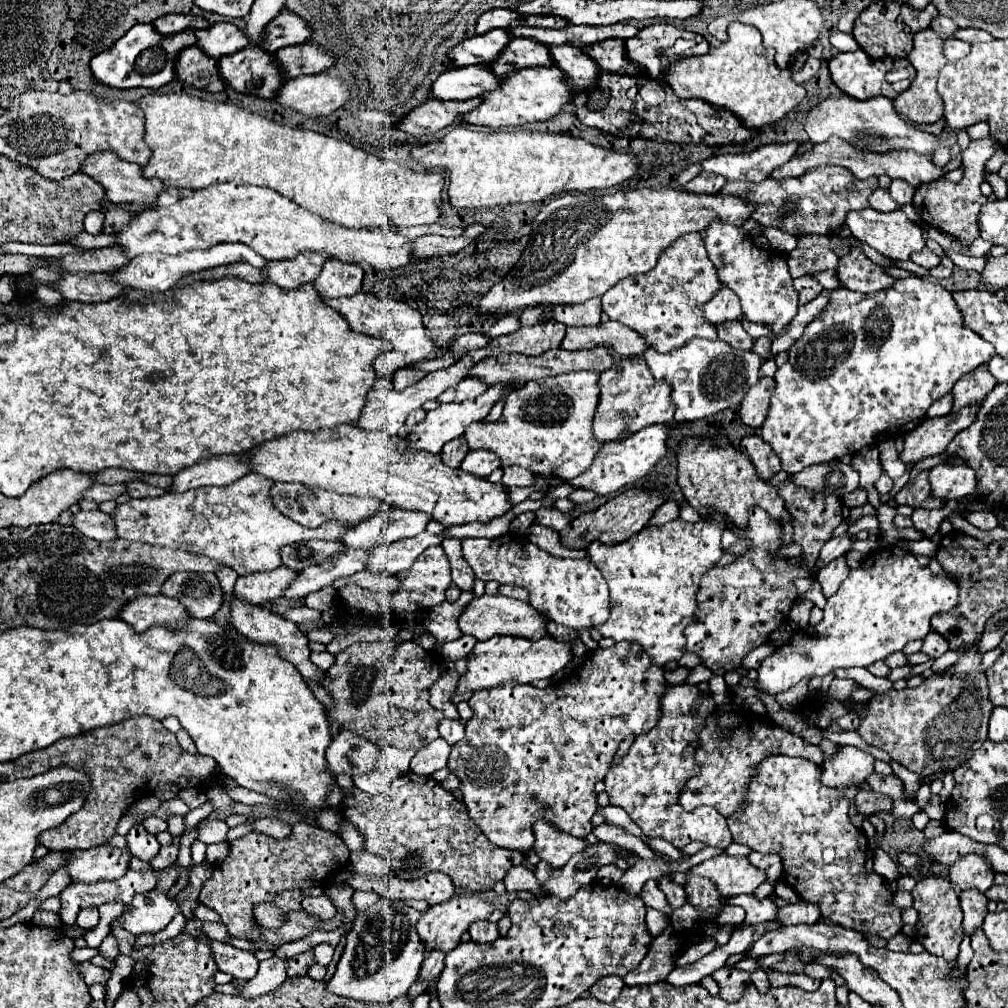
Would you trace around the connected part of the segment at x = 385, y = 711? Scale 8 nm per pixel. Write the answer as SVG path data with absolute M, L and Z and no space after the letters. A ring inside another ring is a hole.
M358 642L336 654L336 664L326 672L330 678L328 694L334 700L334 708L328 710L328 720L338 722L340 728L358 734L360 738L368 738L380 746L396 746L396 748L422 748L436 740L438 722L444 718L442 712L428 704L430 692L428 688L440 678L440 660L418 646L416 642Z

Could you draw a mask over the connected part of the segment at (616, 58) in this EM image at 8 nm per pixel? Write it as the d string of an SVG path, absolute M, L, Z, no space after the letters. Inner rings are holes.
M604 40L584 46L582 50L586 50L586 54L590 54L590 58L594 58L594 62L598 62L598 66L602 66L602 70L606 72L628 74L628 76L640 74L640 68L626 58L624 40Z

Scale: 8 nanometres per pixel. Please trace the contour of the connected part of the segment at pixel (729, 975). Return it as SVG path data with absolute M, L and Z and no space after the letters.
M720 968L712 974L712 978L720 986L720 998L726 1002L738 1002L744 996L744 990L752 984L750 974L742 970L732 970L732 968Z

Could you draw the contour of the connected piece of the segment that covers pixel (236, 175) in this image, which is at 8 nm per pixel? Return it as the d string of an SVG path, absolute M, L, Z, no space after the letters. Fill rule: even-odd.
M170 92L148 94L136 104L146 116L144 140L152 150L148 164L142 166L142 174L146 178L158 178L164 182L164 186L198 190L230 180L264 186L290 198L294 204L310 210L312 214L318 214L344 228L420 226L438 222L444 188L444 176L438 172L414 172L392 160L382 160L374 154L354 148L344 140L336 140L312 130L282 126L228 102L208 102L188 94Z

